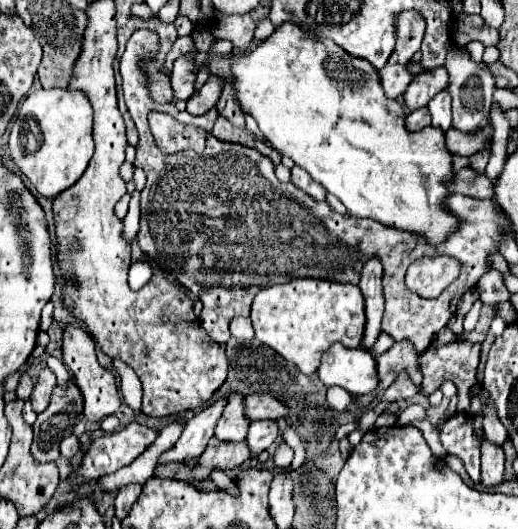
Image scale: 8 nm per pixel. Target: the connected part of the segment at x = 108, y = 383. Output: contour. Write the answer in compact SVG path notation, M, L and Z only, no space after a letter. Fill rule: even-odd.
M67 325L63 329L63 361L69 367L69 371L75 377L77 387L81 389L83 401L85 401L85 417L91 421L99 421L111 413L115 413L121 405L121 397L119 397L119 387L117 387L117 377L103 369L97 361L95 355L95 343L89 337L87 331L79 329L77 325Z

